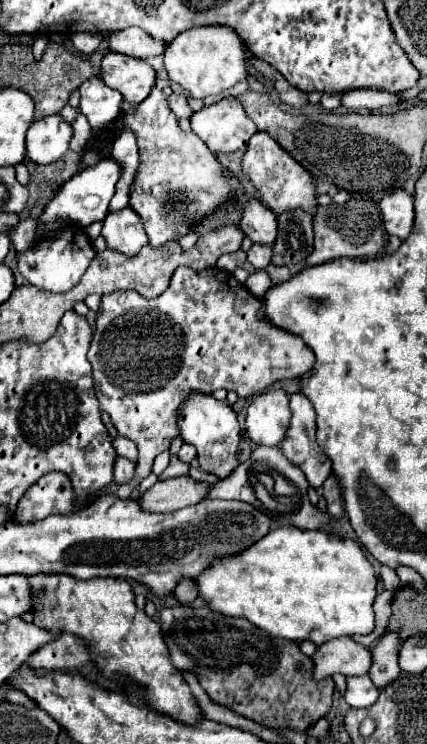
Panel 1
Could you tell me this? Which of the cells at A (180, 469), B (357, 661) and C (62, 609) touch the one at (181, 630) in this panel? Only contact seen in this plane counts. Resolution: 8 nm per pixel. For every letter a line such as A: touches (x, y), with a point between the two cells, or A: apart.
A: apart
B: touches (313, 670)
C: touches (166, 646)

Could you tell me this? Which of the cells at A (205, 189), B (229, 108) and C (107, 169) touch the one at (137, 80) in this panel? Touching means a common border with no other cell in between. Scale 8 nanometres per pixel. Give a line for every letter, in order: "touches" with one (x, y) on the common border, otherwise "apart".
A: touches (146, 97)
B: apart
C: apart

